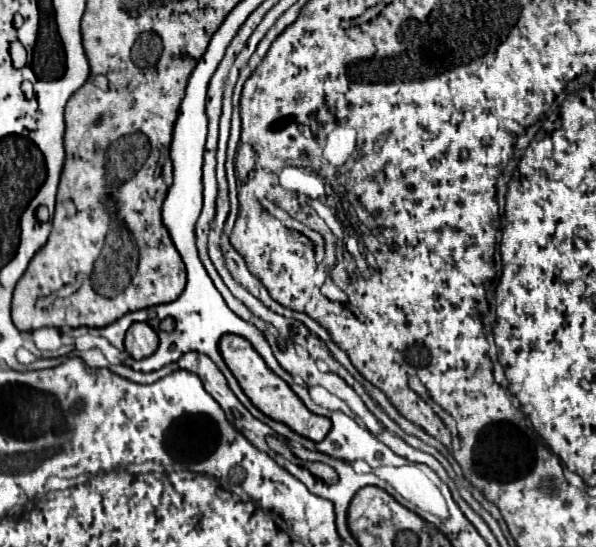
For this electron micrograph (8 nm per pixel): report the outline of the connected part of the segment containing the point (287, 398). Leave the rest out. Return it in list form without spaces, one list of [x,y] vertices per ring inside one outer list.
[[[226,334],[220,340],[220,354],[222,354],[226,366],[230,368],[230,372],[236,376],[244,394],[252,400],[252,404],[260,412],[264,412],[266,416],[270,416],[276,422],[286,424],[290,430],[294,430],[296,434],[300,434],[300,436],[304,436],[312,442],[322,442],[324,440],[324,436],[332,428],[332,422],[328,422],[328,418],[324,418],[324,416],[312,414],[302,404],[302,400],[292,392],[292,388],[266,366],[266,362],[260,358],[260,354],[252,348],[252,344],[246,338],[236,336],[236,334]]]

